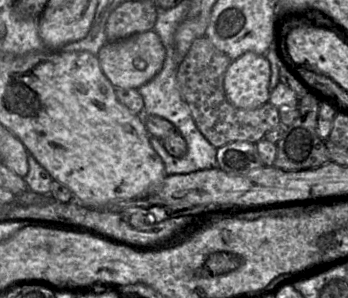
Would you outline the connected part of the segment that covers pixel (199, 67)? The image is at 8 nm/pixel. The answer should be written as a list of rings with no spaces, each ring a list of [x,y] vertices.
[[[199,37],[178,66],[177,82],[193,119],[203,136],[216,148],[234,141],[257,143],[280,121],[279,108],[270,101],[259,108],[246,110],[235,107],[224,90],[224,75],[232,59],[217,49],[206,37]]]

